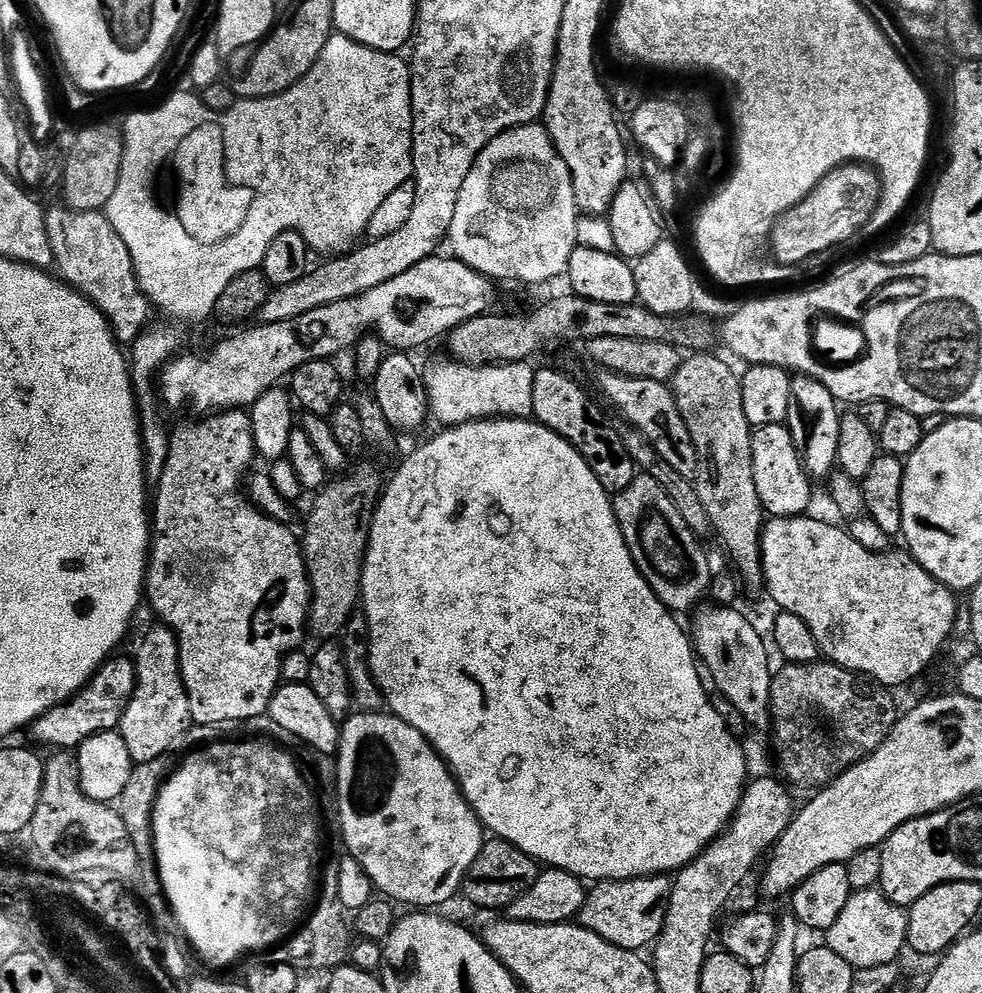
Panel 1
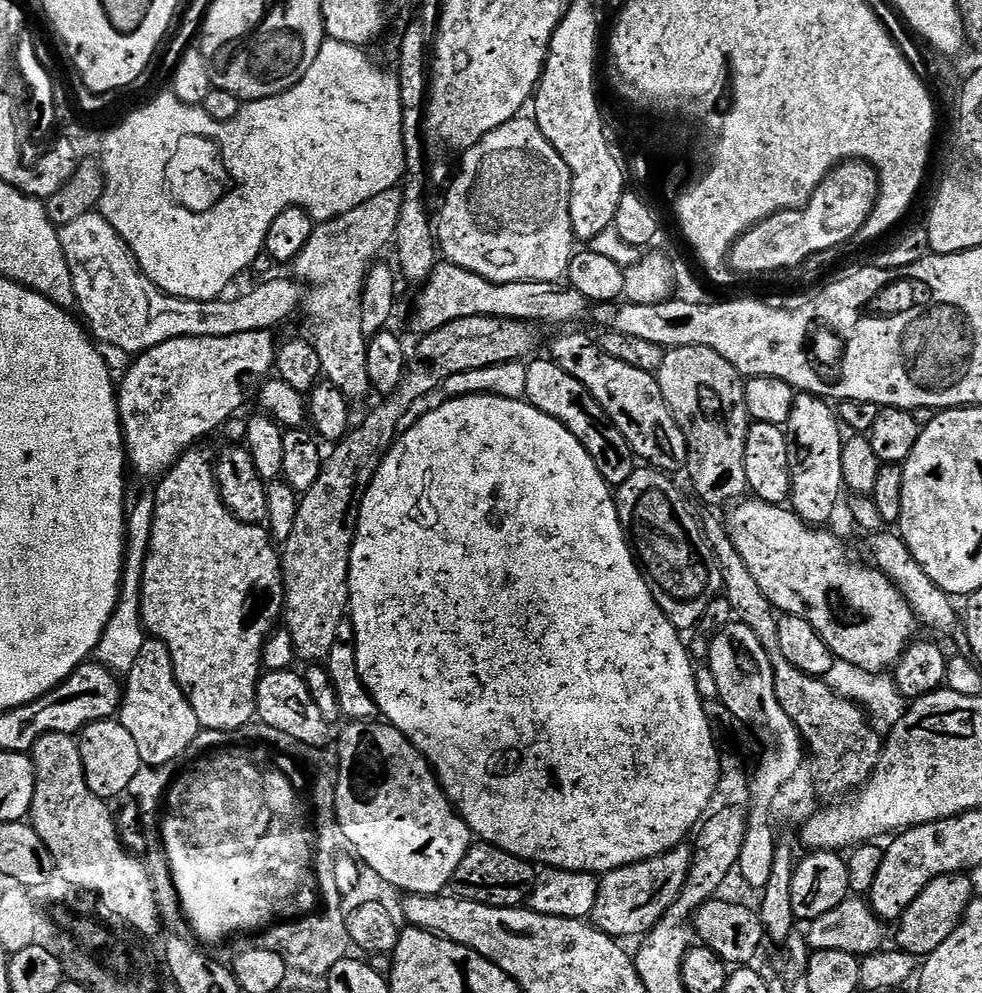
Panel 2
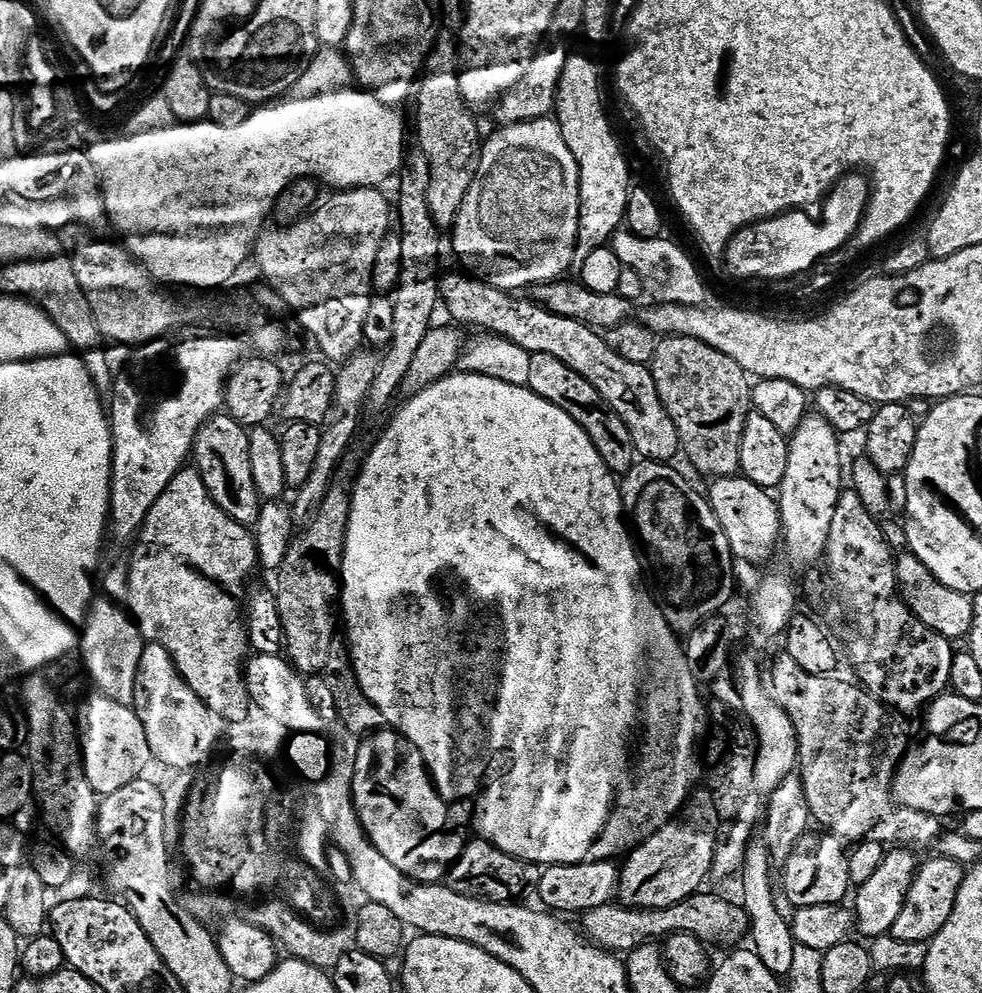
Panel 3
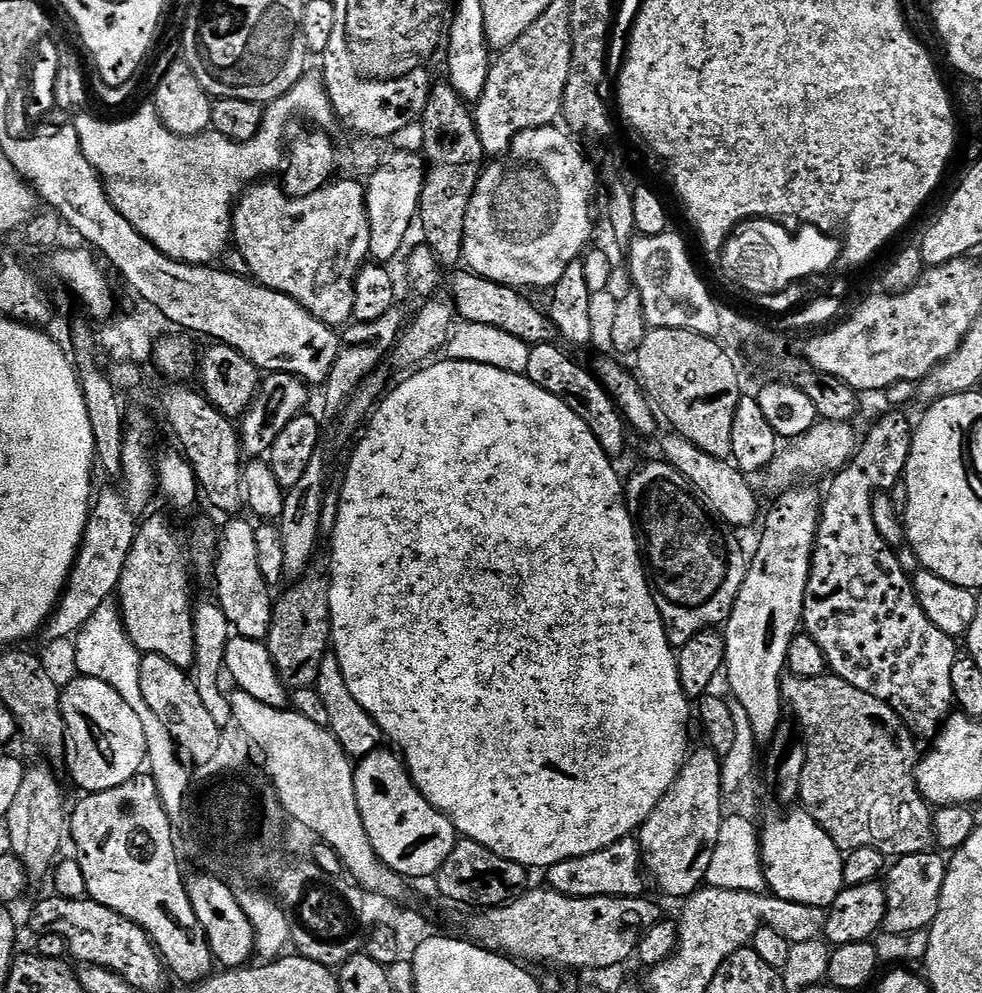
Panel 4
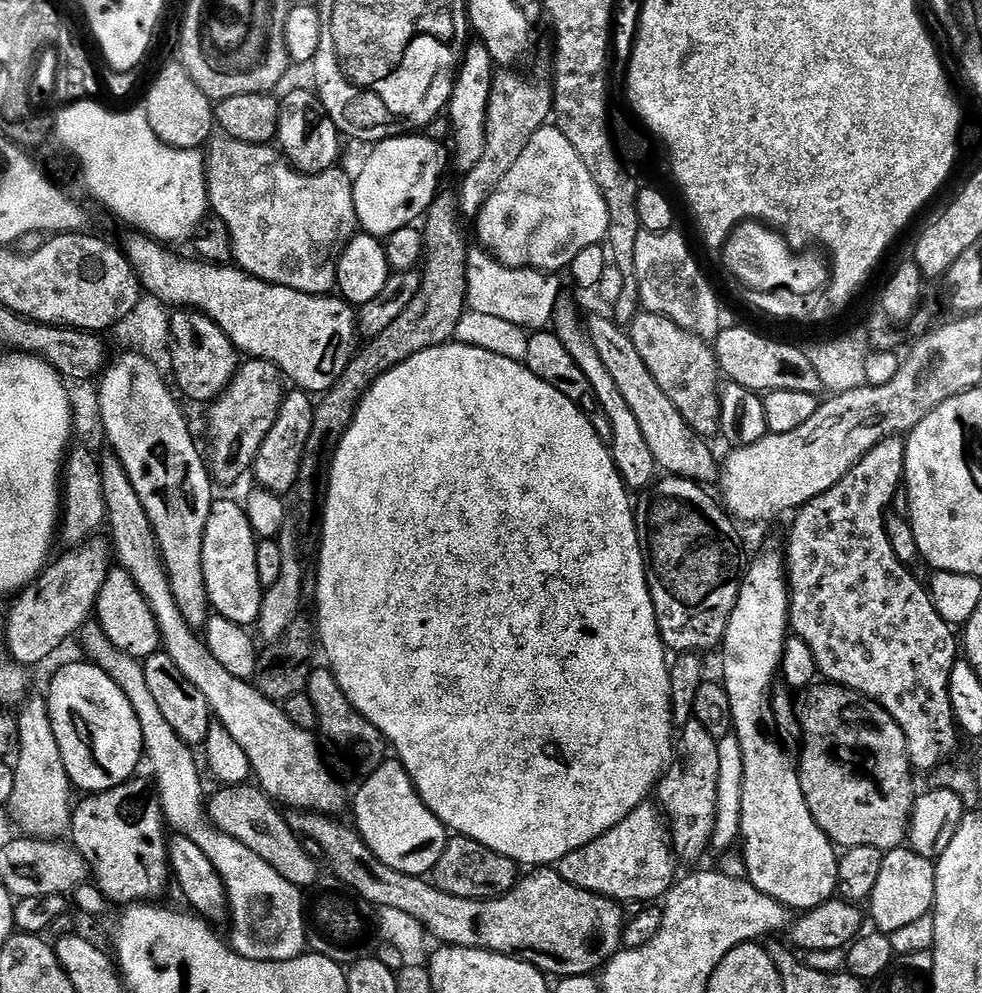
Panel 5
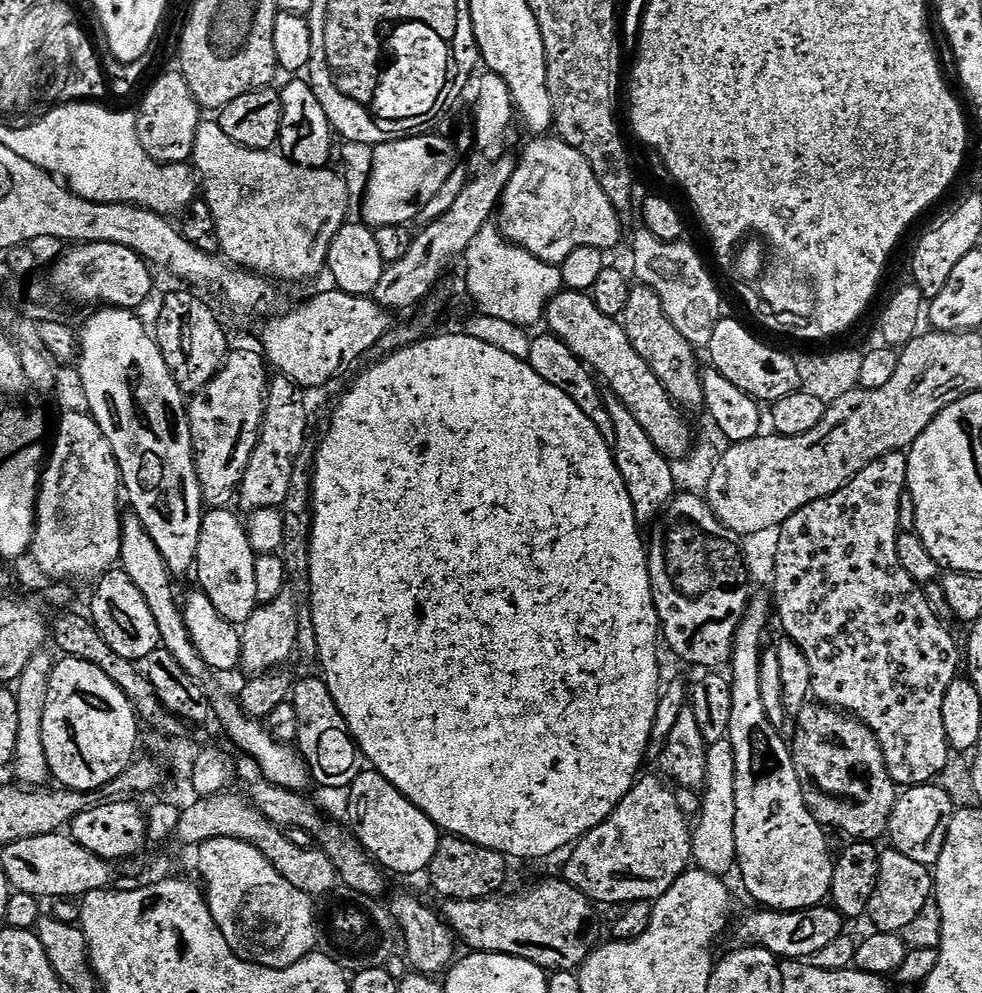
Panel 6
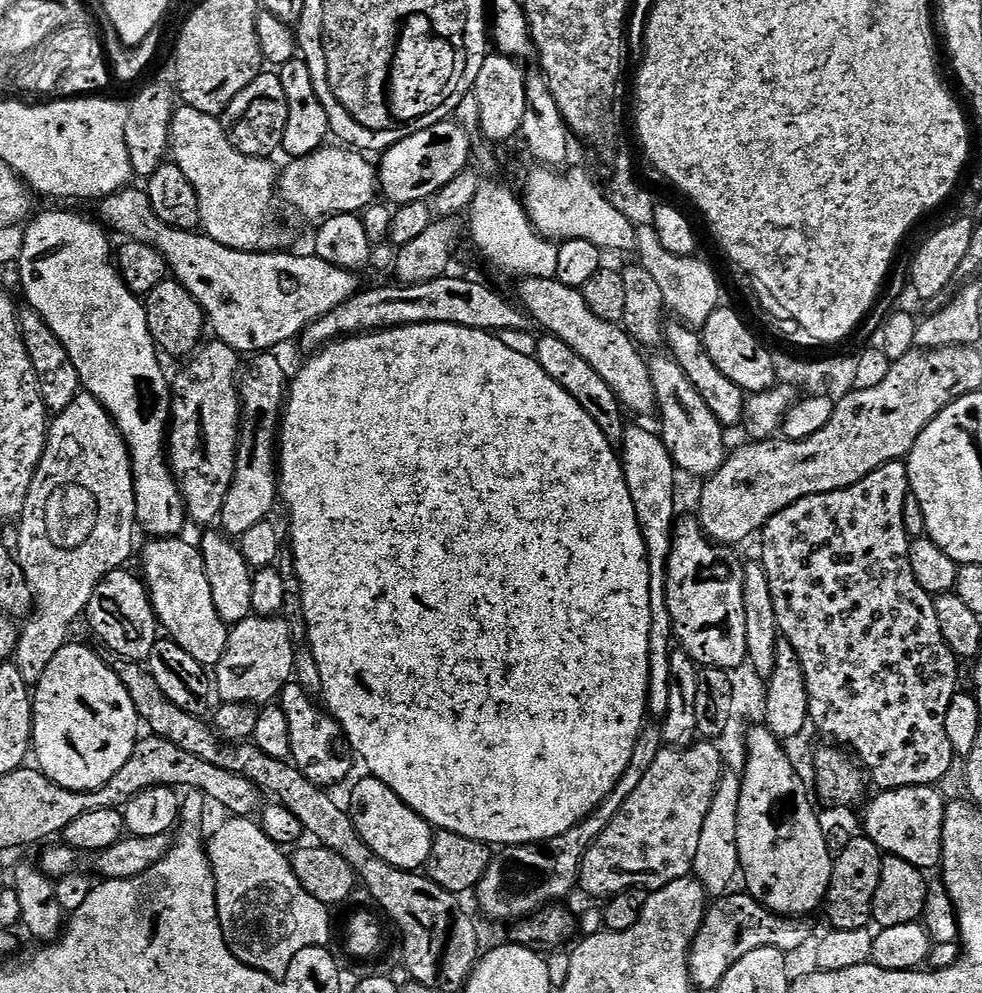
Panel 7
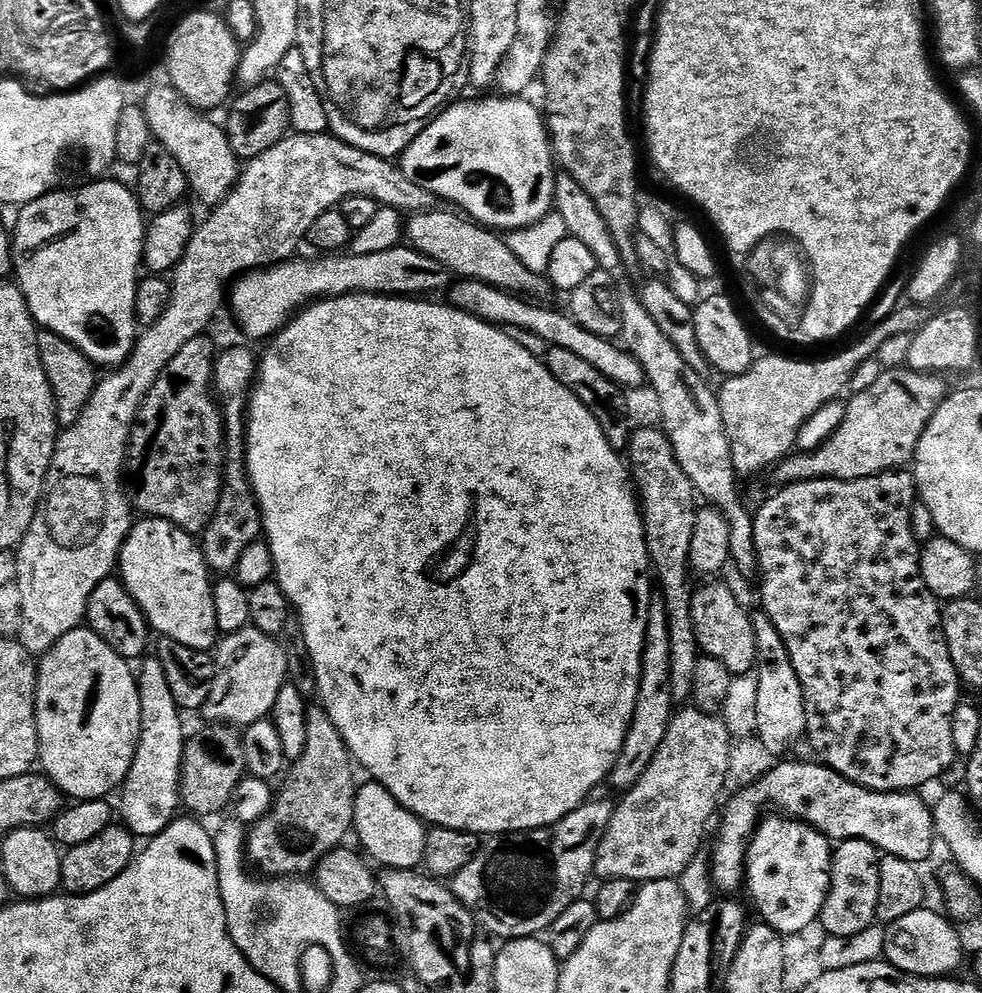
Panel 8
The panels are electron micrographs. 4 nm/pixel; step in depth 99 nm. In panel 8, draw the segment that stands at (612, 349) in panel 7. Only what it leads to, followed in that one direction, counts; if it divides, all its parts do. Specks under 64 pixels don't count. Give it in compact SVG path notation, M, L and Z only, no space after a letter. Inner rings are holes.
M440 211L418 212L407 221L406 240L411 247L434 258L434 262L442 262L442 266L446 266L448 271L457 277L481 280L503 292L529 294L528 292L540 292L546 288L545 277L528 269L526 264L515 256L514 251L508 248L503 235L455 211Z

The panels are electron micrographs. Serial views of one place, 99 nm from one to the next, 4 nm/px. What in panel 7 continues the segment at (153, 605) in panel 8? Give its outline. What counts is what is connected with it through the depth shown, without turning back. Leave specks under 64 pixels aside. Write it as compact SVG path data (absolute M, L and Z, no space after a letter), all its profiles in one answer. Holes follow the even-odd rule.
M152 538L144 548L144 572L142 579L152 600L152 608L167 639L172 640L194 662L215 666L226 654L229 625L219 617L211 593L203 554L195 543L187 544L184 538Z

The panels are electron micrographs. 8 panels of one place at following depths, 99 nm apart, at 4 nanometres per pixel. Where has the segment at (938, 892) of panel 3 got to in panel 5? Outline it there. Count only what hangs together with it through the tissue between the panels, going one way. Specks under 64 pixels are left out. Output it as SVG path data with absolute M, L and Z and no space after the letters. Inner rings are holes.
M911 846L891 848L884 853L882 870L870 897L872 920L875 931L885 934L901 930L936 907L936 866L931 859L923 857Z

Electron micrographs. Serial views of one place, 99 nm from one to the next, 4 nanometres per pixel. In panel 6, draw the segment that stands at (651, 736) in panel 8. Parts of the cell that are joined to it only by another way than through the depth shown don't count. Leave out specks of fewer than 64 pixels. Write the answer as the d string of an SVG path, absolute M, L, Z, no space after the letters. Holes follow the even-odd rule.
M605 391L603 397L606 410L610 414L610 422L614 426L610 447L616 458L618 470L622 474L622 482L626 482L626 490L630 494L630 502L634 506L636 523L641 526L651 525L678 492L671 473L670 461L668 457L660 453L658 446L654 446L654 442L650 442L646 430L642 430L642 426L638 426L634 414L630 414L630 410L626 410L626 406L622 406L622 402L614 393Z

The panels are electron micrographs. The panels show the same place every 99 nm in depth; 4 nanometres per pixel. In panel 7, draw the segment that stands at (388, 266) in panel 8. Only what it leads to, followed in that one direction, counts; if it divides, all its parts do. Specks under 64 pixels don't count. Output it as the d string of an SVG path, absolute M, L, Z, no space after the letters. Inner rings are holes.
M129 186L116 192L113 196L104 197L103 200L99 201L98 208L100 208L100 213L98 213L99 219L103 221L113 233L121 232L121 234L124 235L124 238L148 244L150 247L157 248L158 251L161 252L165 262L168 264L169 273L171 273L175 279L179 280L180 284L184 286L200 304L201 310L206 317L207 327L209 329L212 327L211 335L217 340L226 342L226 346L230 346L234 351L241 354L255 354L257 352L279 349L279 344L284 344L287 340L294 339L295 336L297 339L309 324L312 324L315 320L322 318L326 314L330 314L338 306L342 306L350 297L361 291L362 288L362 283L360 284L359 278L356 277L359 275L357 275L353 269L339 268L330 262L326 262L322 258L318 258L314 254L308 254L308 256L295 256L294 253L288 252L289 250L277 250L275 252L243 252L242 250L234 250L233 248L222 246L218 242L214 242L214 238L205 236L199 231L187 232L186 230L176 229L172 225L167 225L166 222L159 220L158 216L151 208L150 198L147 193L140 188L136 189L135 186Z

